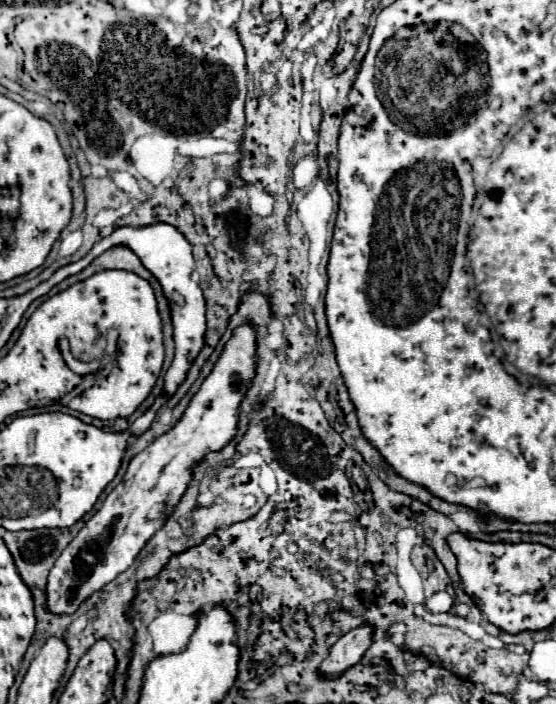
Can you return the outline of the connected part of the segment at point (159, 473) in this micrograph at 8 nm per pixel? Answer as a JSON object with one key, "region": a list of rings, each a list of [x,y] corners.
{"region":[[[241,324],[223,346],[211,374],[189,400],[181,420],[171,430],[155,438],[143,452],[133,456],[119,486],[107,494],[103,506],[57,558],[47,582],[49,612],[73,614],[85,598],[133,566],[145,544],[173,514],[193,480],[195,466],[203,462],[209,452],[223,450],[237,434],[239,406],[253,384],[255,368],[257,334],[251,324]]]}

